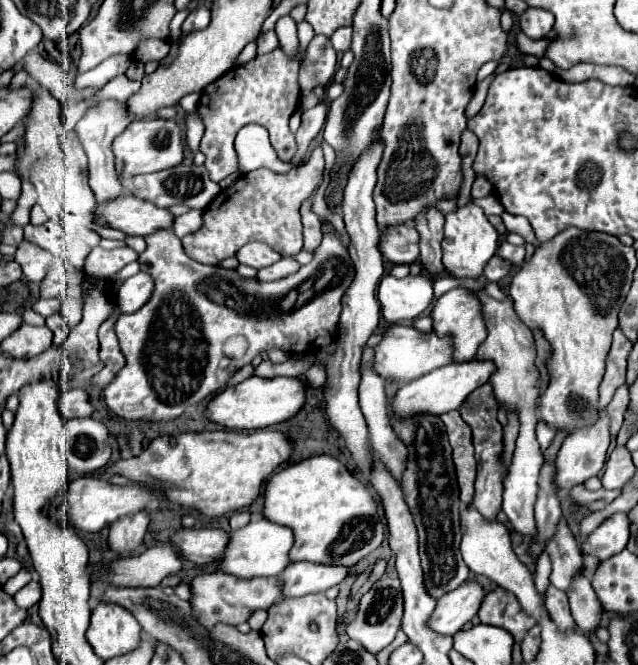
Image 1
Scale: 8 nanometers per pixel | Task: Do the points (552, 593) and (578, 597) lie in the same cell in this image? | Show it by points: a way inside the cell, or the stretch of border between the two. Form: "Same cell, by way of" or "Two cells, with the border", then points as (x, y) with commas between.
Two cells, with the border (565, 591), (565, 594), (567, 595), (569, 601), (570, 611), (573, 620), (577, 623), (578, 629)

